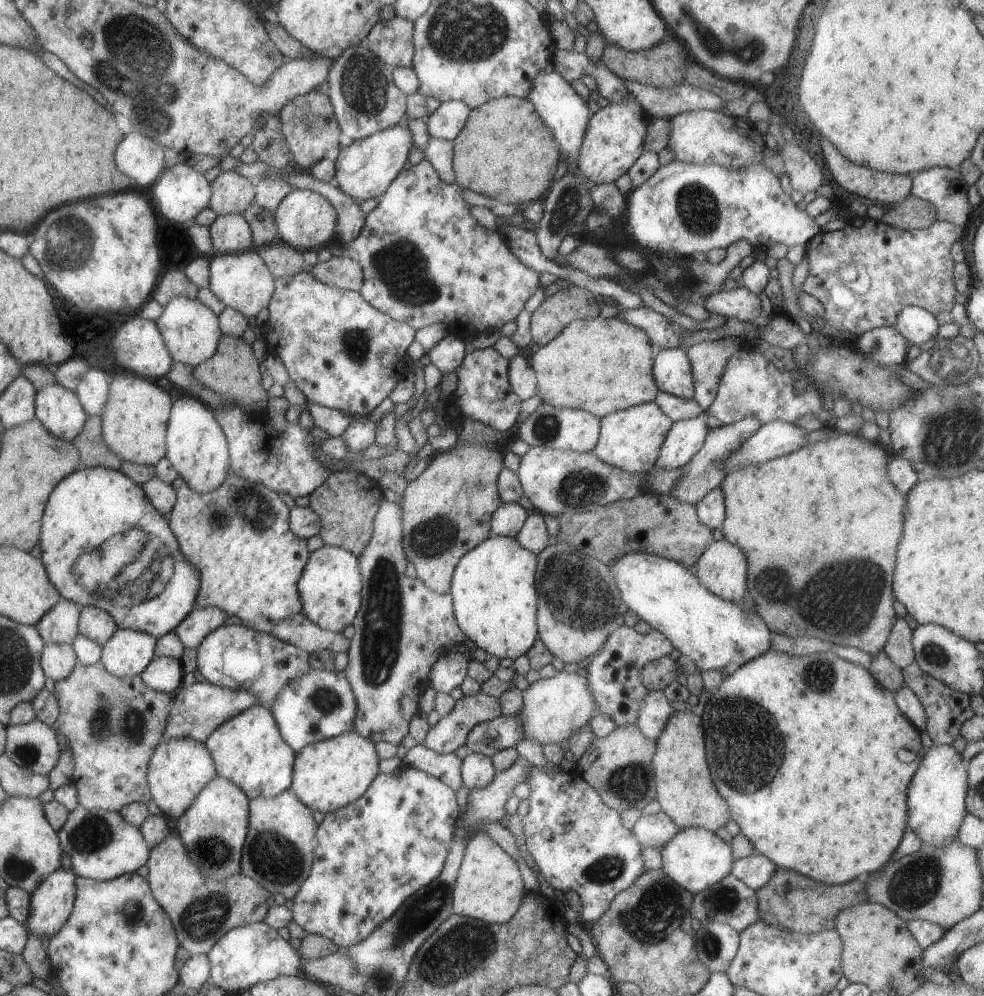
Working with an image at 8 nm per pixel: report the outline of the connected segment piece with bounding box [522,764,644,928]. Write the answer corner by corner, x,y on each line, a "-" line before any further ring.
528,764
530,793
522,829
527,852
553,890
573,891
582,902
579,923
589,928
606,910
611,899
644,871
640,844
619,821
619,813
603,804
593,787
573,770
547,774

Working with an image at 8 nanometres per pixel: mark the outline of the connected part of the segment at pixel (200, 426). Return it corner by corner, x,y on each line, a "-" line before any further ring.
193,396
177,398
170,406
166,428
166,453
175,472
191,490
208,493
225,480
230,469
228,446
213,408

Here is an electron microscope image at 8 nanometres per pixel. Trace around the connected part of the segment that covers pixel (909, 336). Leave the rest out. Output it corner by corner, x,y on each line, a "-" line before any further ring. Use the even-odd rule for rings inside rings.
905,307
899,311
895,330
905,337
909,345
920,345
936,339
938,322
934,315
919,307

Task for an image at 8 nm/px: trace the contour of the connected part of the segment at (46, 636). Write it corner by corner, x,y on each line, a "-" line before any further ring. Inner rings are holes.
60,598
35,624
43,642
70,645
78,633
81,609
81,605

